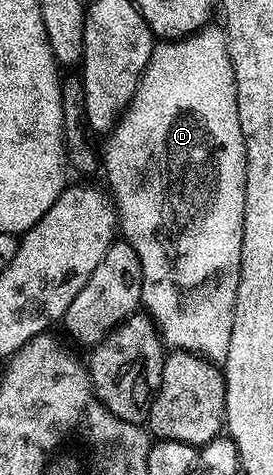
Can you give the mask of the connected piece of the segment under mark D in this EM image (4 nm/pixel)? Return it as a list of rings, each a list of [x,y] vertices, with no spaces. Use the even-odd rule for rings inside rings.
[[[207,25],[188,38],[162,40],[155,45],[152,56],[142,73],[140,84],[132,96],[129,108],[122,113],[118,125],[110,132],[106,140],[108,141],[106,144],[106,178],[110,181],[108,190],[118,211],[121,237],[129,241],[142,269],[141,305],[150,321],[154,323],[163,343],[175,351],[205,356],[211,363],[218,364],[225,359],[228,352],[236,292],[240,284],[240,240],[244,232],[244,204],[246,203],[246,141],[238,119],[236,80],[226,43],[226,32],[221,25],[214,25]]]

